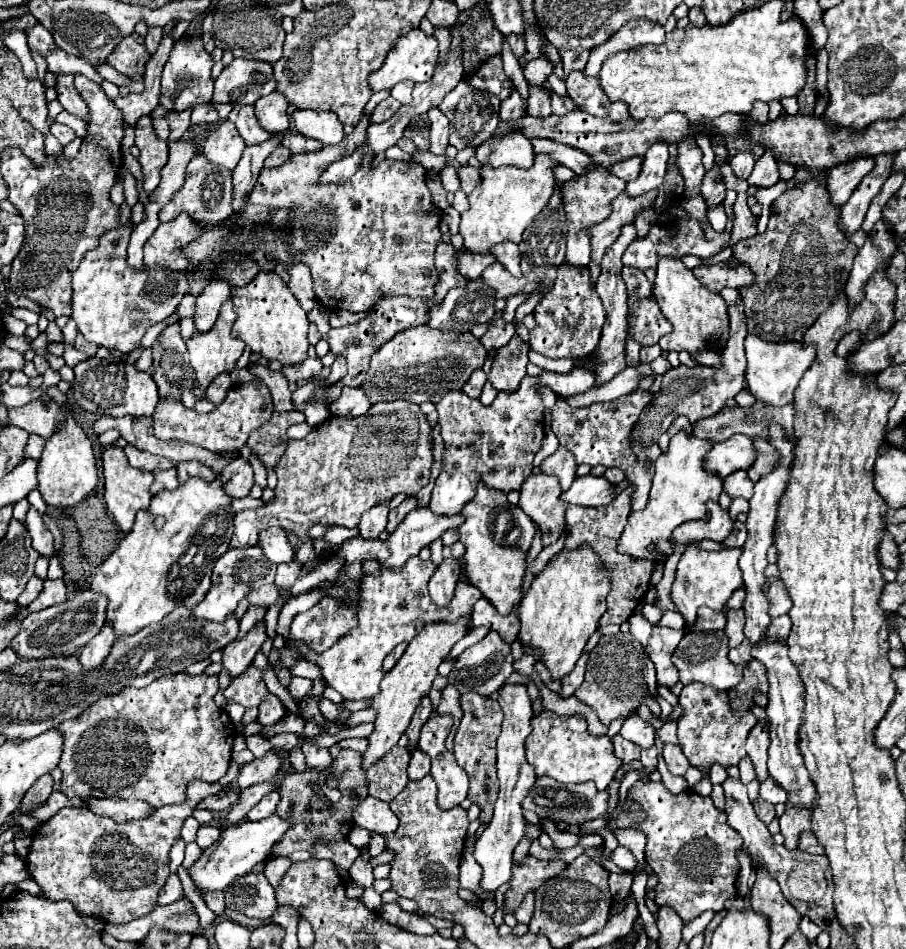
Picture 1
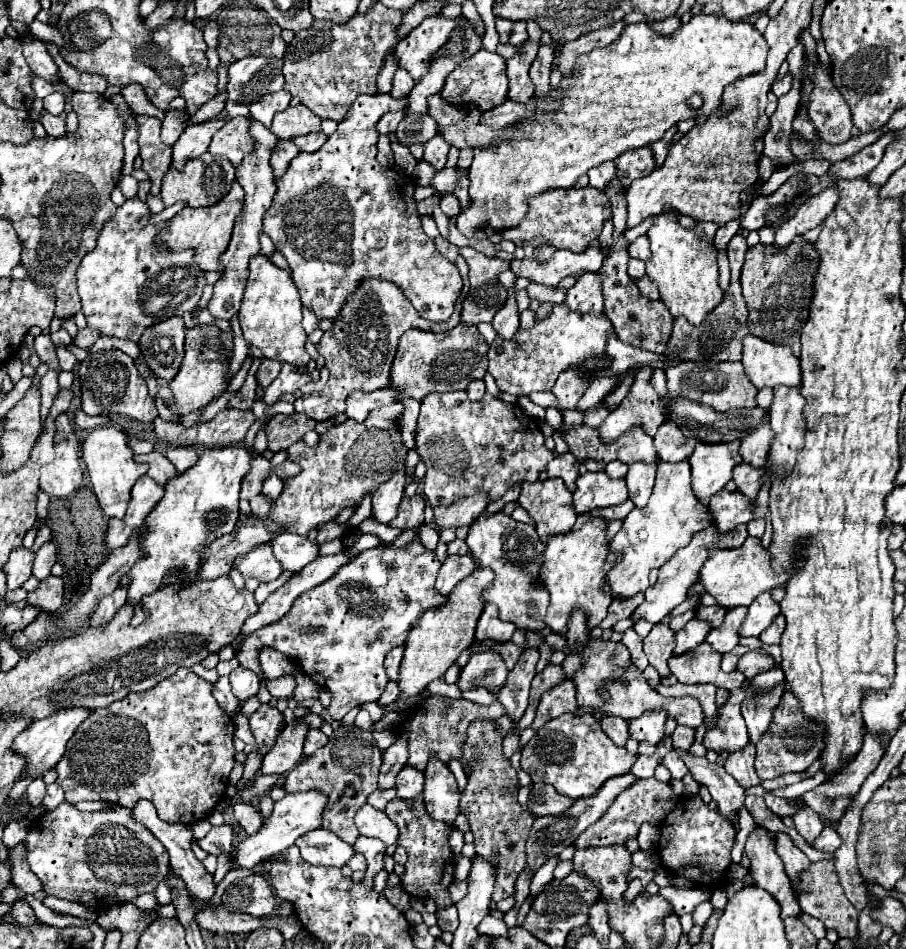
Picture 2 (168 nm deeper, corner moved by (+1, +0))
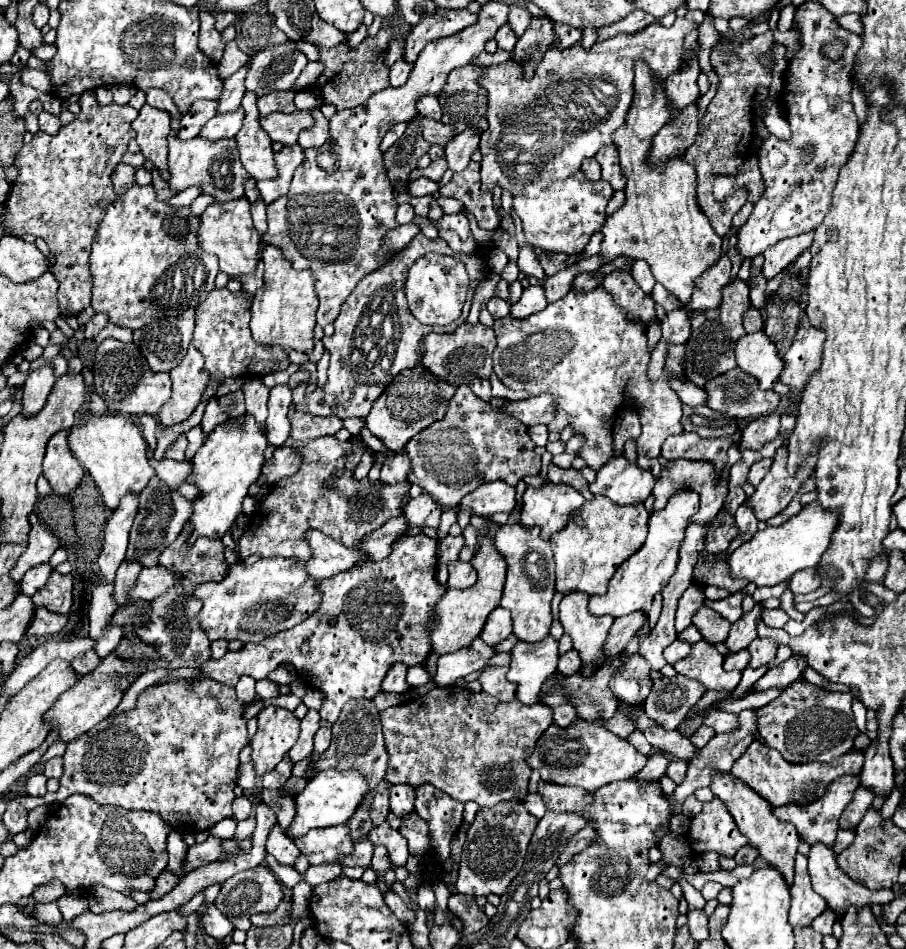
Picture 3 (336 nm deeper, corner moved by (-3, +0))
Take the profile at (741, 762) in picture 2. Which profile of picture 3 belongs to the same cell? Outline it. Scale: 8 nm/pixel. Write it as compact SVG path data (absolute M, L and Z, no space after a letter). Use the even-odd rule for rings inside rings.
M754 740L748 748L748 752L742 754L742 758L734 764L732 774L746 782L754 792L758 792L762 798L766 798L772 806L784 806L784 804L812 804L814 800L822 798L826 794L828 784L832 784L836 778L846 774L860 774L860 768L864 764L862 752L848 752L832 762L820 764L820 762L806 762L806 764L792 764L782 758L780 752L762 746L760 740Z

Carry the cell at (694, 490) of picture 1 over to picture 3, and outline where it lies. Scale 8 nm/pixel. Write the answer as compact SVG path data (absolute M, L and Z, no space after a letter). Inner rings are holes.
M682 492L668 500L666 508L660 512L652 512L648 520L648 538L644 546L630 556L616 572L616 576L608 584L608 592L604 596L592 596L588 602L588 612L592 616L612 616L620 618L632 612L650 612L650 604L654 596L668 584L672 572L676 570L678 550L684 540L684 530L688 526L688 518L698 512L698 496L696 492Z

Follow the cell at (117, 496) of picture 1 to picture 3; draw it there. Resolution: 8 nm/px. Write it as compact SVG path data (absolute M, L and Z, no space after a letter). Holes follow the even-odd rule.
M104 414L80 418L68 432L68 446L74 458L90 472L104 498L104 504L112 510L120 504L122 496L138 494L154 476L148 462L148 444L138 424L134 424L128 416Z

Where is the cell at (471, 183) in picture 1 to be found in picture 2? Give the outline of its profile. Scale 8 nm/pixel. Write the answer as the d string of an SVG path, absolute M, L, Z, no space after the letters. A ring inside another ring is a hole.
M456 166L456 168L442 168L442 170L432 178L430 186L434 186L440 194L452 192L452 190L456 188L456 184L460 182L460 178L462 178L462 174L458 174L458 172L460 172L458 166Z

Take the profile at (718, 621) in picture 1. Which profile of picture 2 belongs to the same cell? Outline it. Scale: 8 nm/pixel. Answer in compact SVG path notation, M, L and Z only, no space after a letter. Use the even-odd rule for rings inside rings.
M692 618L680 632L676 632L676 648L674 654L682 654L688 652L692 648L696 648L712 630L708 620L700 620L700 618Z

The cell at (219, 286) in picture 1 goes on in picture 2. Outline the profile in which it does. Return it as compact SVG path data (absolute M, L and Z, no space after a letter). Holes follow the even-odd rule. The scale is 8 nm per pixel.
M250 117L250 136L254 140L254 148L252 152L248 152L240 164L240 168L236 170L236 180L240 180L244 192L246 192L246 198L244 198L244 208L240 212L240 216L236 218L236 226L234 226L234 234L232 234L232 240L226 248L226 252L220 256L220 262L226 264L224 270L220 272L222 276L218 278L218 282L214 284L214 294L208 302L208 312L218 318L218 320L230 320L238 308L240 308L240 300L242 300L242 292L244 292L244 276L246 276L246 268L248 268L248 260L252 254L258 254L260 252L260 242L258 242L258 236L262 232L262 220L264 220L264 214L266 210L270 208L272 204L272 196L276 192L276 186L274 186L274 172L268 164L270 160L270 154L272 154L272 148L276 146L278 138L274 136L274 132L270 128L264 128L260 122Z

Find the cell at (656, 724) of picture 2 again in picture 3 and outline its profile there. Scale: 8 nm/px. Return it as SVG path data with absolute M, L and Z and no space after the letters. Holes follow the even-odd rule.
M680 674L672 678L658 678L652 682L652 692L644 702L644 710L662 728L676 730L704 692L706 688L700 682Z

